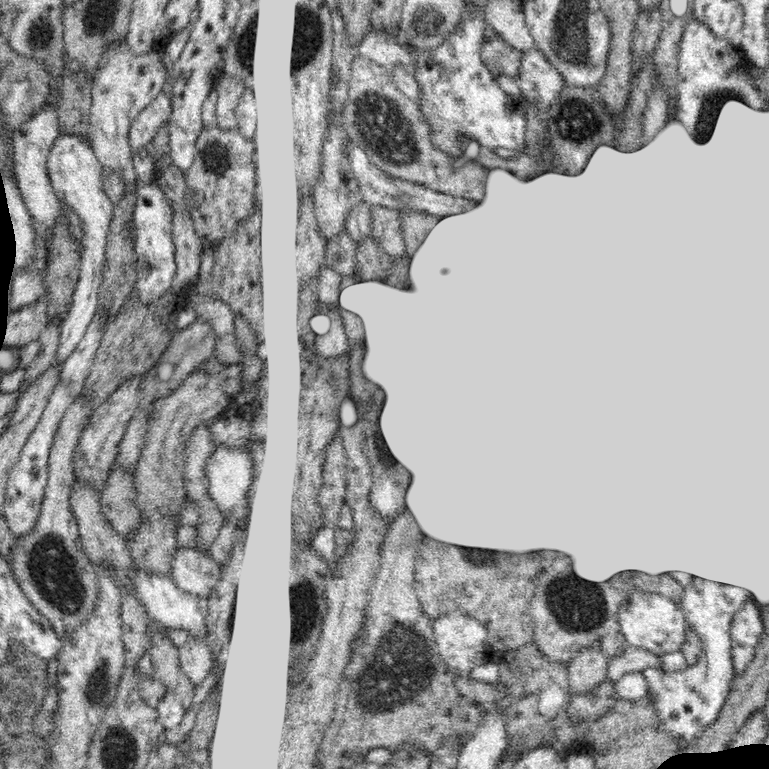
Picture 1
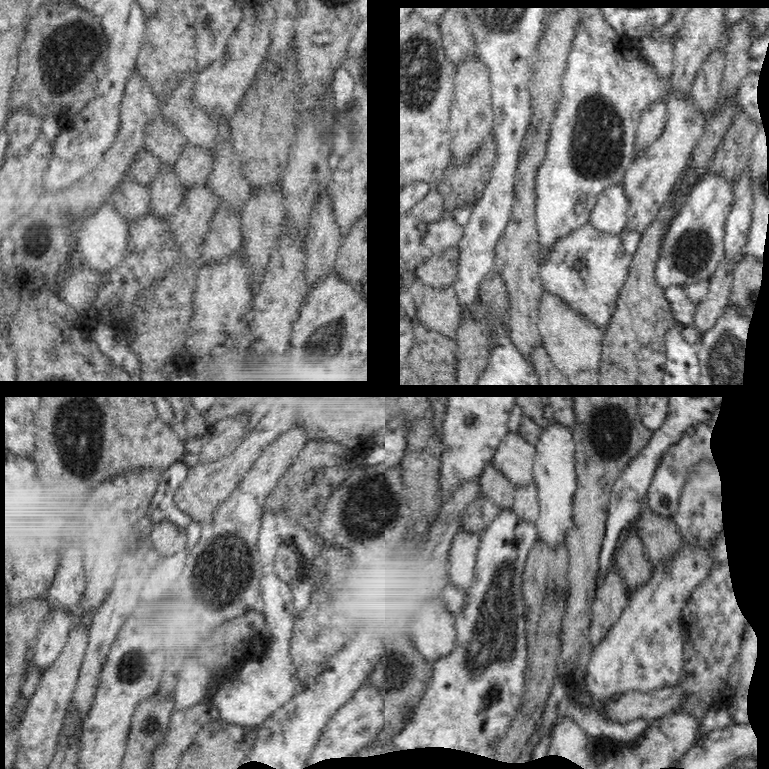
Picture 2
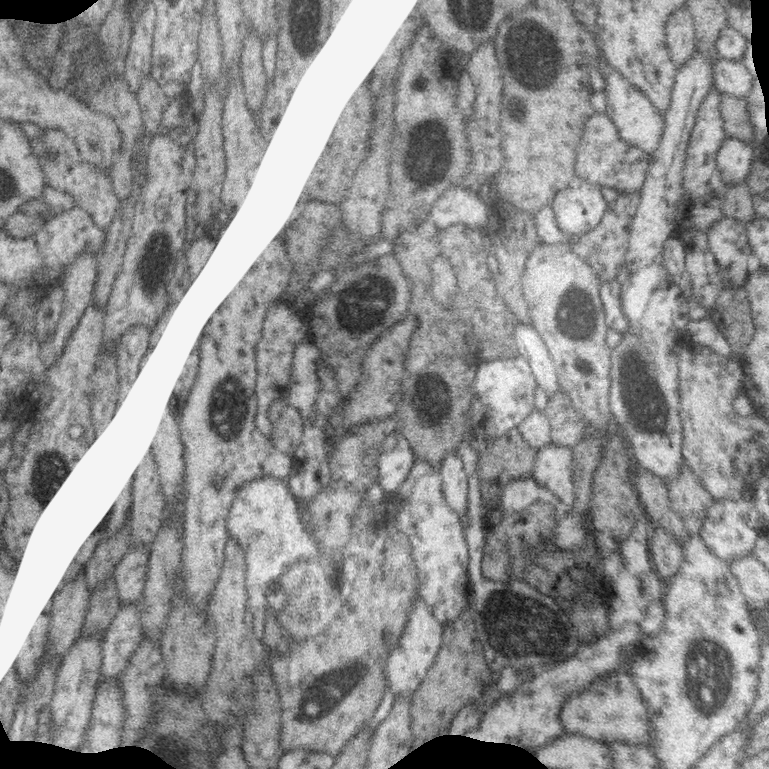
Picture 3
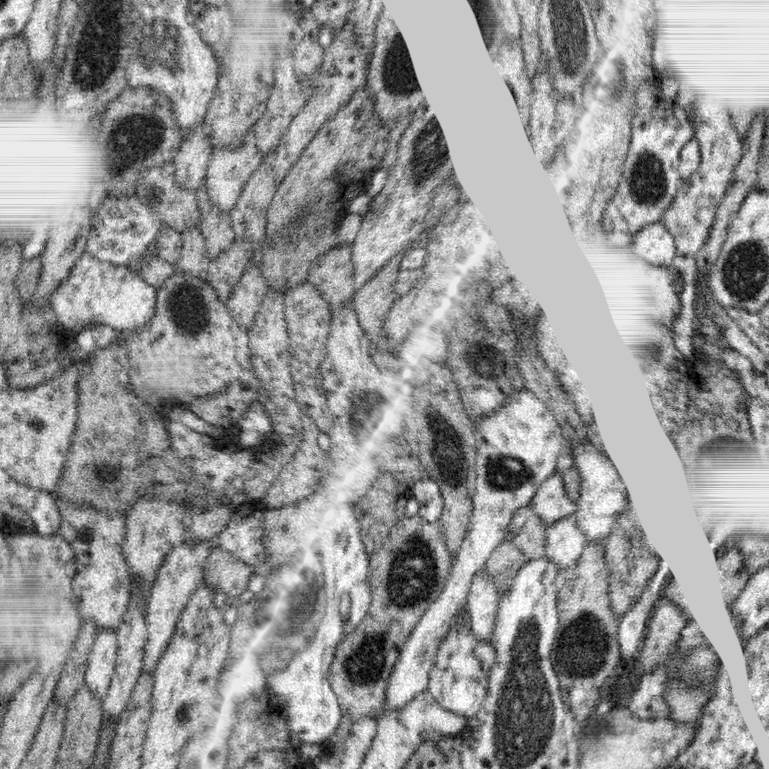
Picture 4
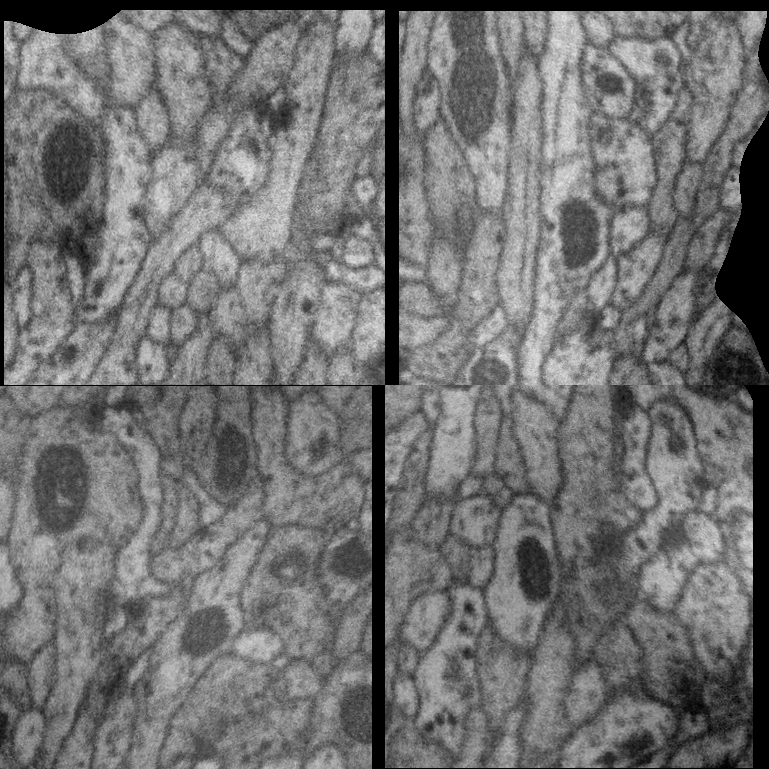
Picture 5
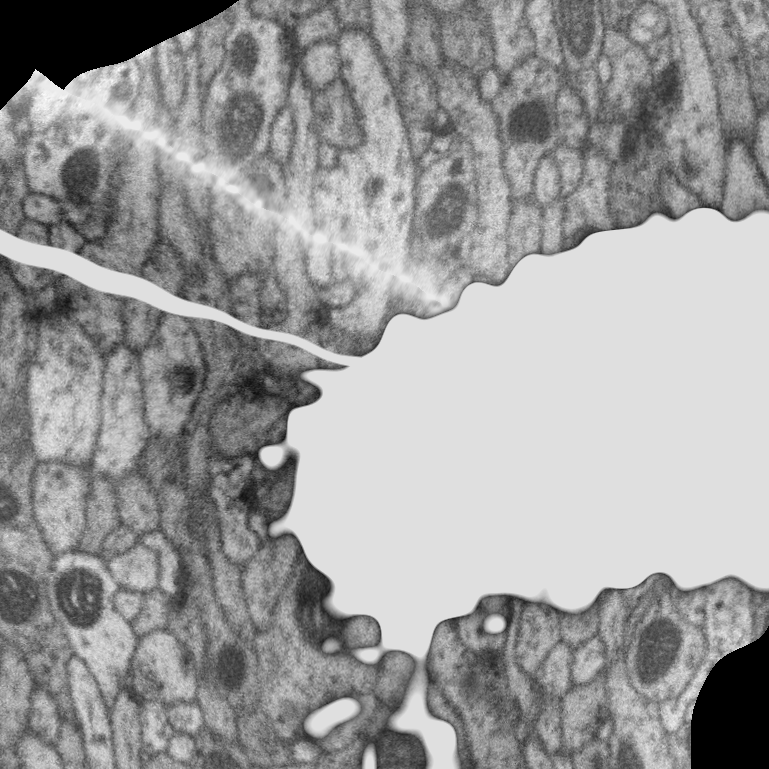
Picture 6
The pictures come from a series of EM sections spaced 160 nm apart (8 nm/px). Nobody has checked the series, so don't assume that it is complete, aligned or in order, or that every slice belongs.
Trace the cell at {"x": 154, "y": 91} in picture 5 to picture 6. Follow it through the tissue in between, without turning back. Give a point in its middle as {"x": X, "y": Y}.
{"x": 545, "y": 186}

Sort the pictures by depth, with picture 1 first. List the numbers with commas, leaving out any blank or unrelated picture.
1, 6, 5, 2, 4, 3

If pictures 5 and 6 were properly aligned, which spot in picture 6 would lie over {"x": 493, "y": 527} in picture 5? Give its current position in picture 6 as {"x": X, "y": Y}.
{"x": 122, "y": 564}

